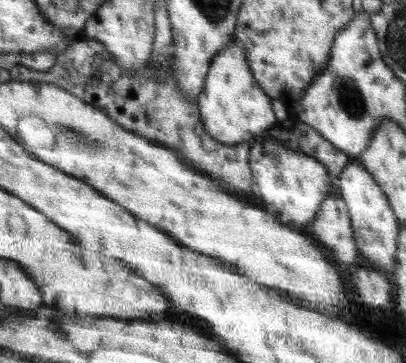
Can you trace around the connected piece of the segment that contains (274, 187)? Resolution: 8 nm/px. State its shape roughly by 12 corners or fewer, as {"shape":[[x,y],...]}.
{"shape":[[264,133],[250,143],[256,194],[310,228],[340,194],[308,153]]}

